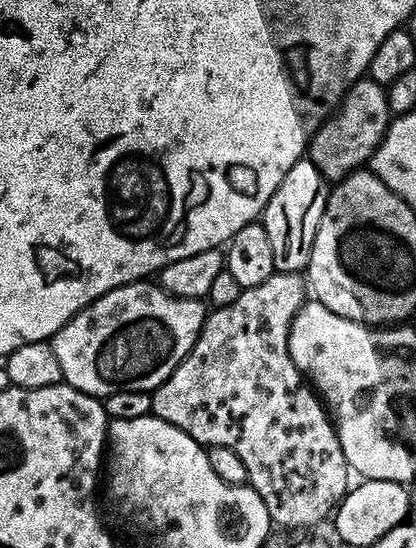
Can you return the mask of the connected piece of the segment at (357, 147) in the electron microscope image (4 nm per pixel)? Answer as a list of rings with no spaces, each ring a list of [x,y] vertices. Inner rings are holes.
[[[369,77],[359,79],[343,94],[339,106],[317,129],[311,139],[309,158],[328,181],[345,178],[350,171],[360,170],[382,141],[393,116],[387,100],[387,89]]]

